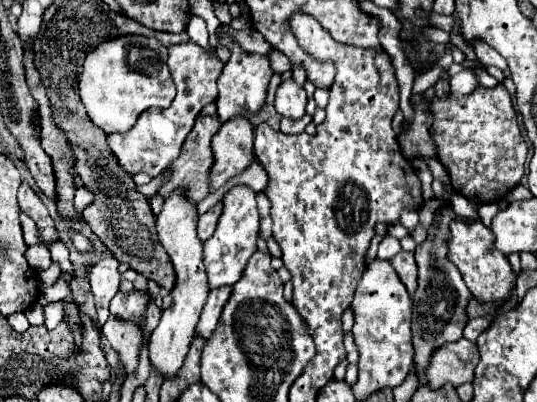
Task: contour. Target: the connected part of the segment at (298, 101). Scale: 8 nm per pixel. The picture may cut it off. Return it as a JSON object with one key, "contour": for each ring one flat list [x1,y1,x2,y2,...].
{"contour":[[288,80,278,86,274,104,276,104,276,112,280,116,298,120,306,114,306,92,304,92,304,88,296,86,294,80]]}

